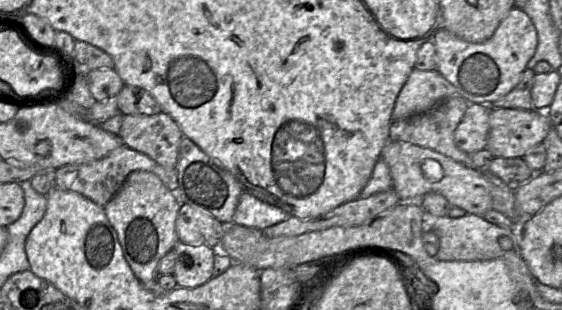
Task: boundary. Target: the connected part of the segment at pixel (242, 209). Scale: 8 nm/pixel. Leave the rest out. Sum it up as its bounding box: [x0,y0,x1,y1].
[233,191,289,230]

